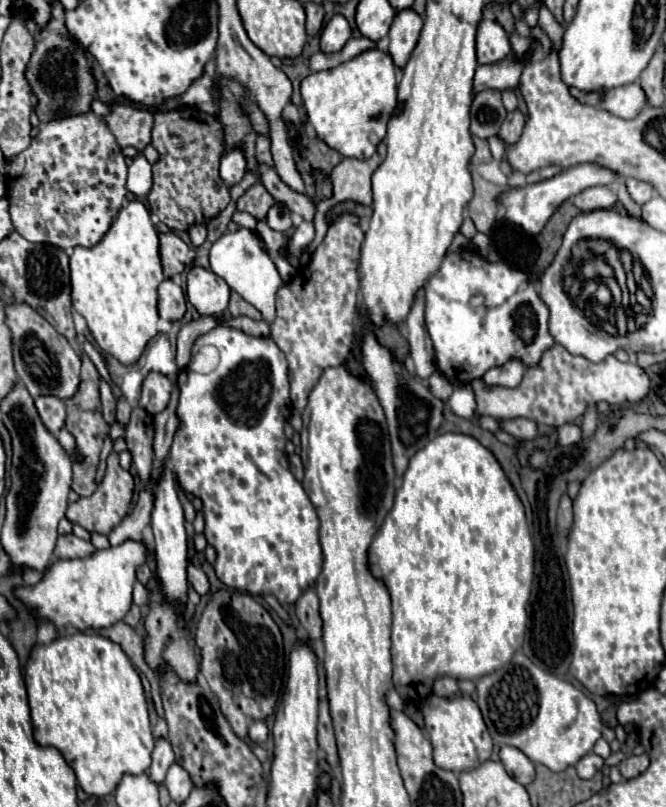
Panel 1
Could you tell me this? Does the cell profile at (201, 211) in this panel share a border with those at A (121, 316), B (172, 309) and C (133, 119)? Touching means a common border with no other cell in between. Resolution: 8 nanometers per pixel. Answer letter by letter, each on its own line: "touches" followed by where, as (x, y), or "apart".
A: touches (150, 211)
B: apart
C: touches (151, 129)

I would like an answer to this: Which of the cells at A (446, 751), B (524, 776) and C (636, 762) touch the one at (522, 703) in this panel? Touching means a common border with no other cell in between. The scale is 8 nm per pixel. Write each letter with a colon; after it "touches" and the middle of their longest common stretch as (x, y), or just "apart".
A: touches (484, 721)
B: touches (520, 750)
C: apart

